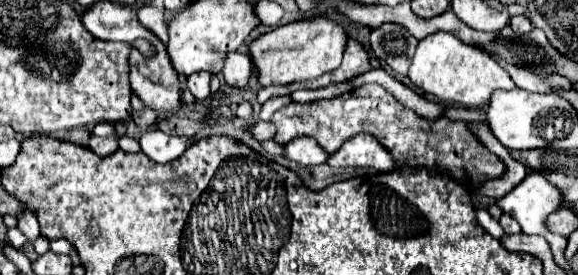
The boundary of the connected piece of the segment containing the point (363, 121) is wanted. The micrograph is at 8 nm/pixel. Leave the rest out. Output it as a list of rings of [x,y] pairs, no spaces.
[[[362,85],[340,97],[322,99],[306,105],[290,103],[288,107],[272,115],[272,123],[278,129],[274,141],[278,141],[280,145],[286,145],[294,137],[314,137],[326,153],[336,153],[340,145],[356,133],[370,133],[392,153],[392,157],[398,159],[400,167],[442,167],[456,181],[466,185],[470,193],[474,193],[484,181],[500,177],[506,169],[504,163],[468,131],[466,121],[452,121],[444,117],[428,121],[400,105],[380,85]]]

